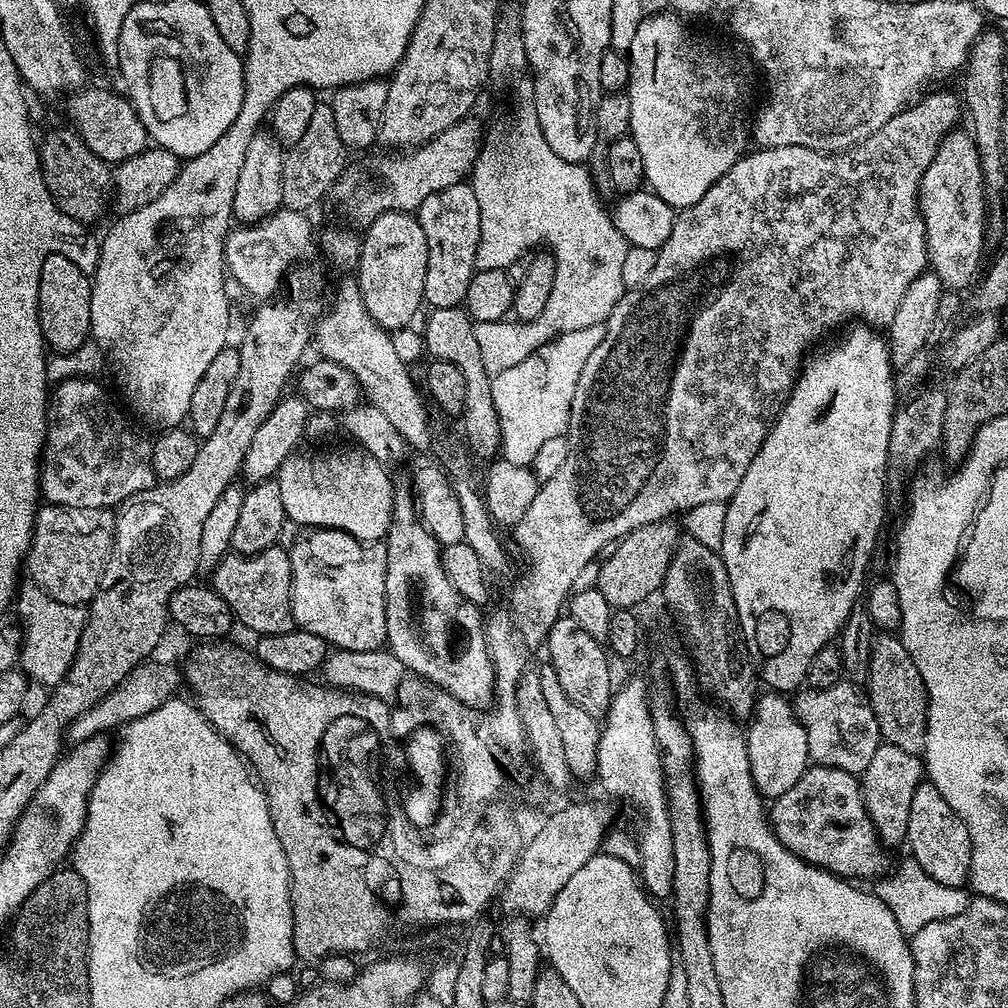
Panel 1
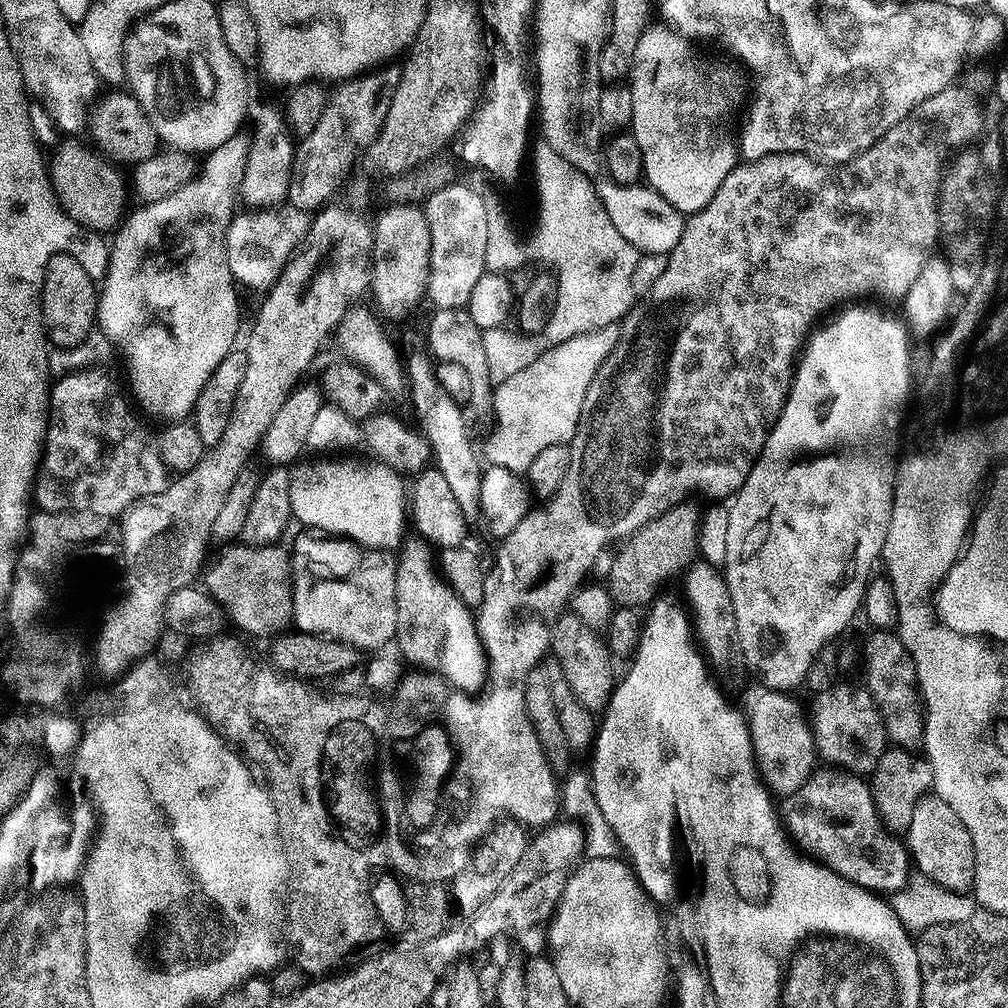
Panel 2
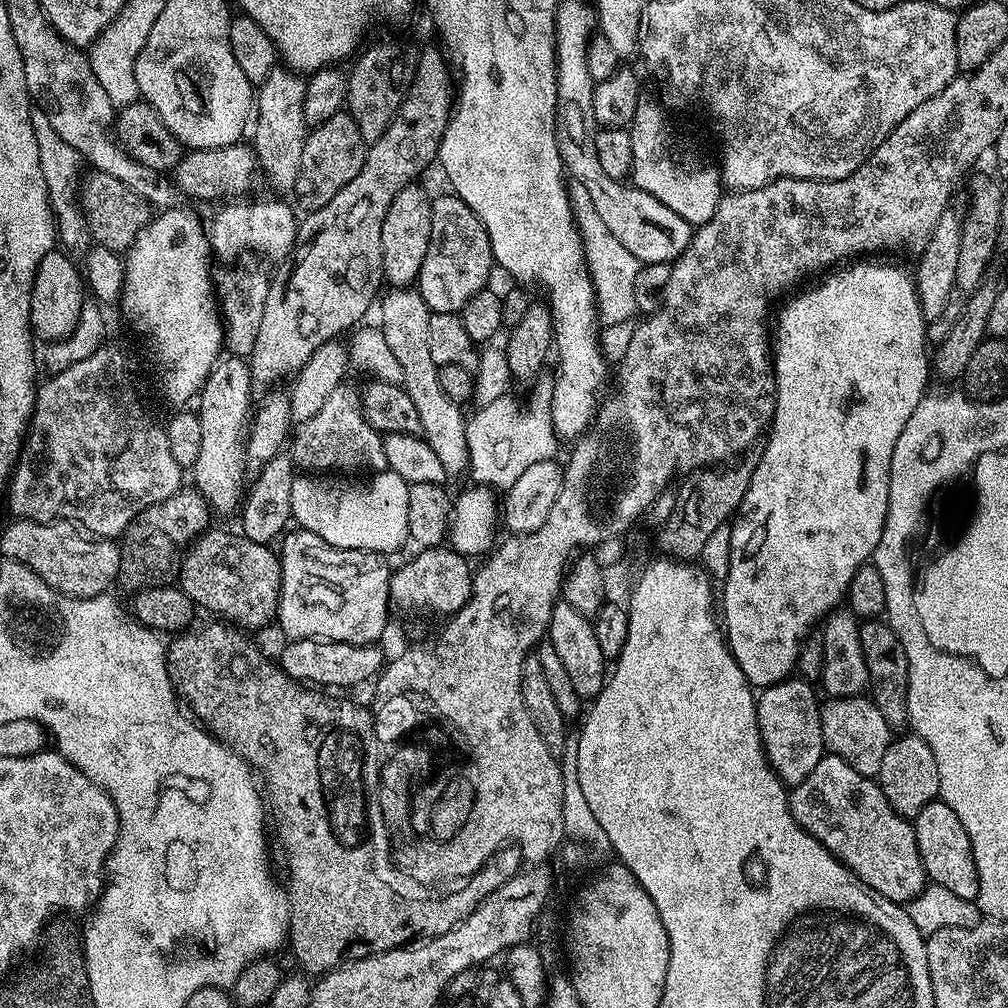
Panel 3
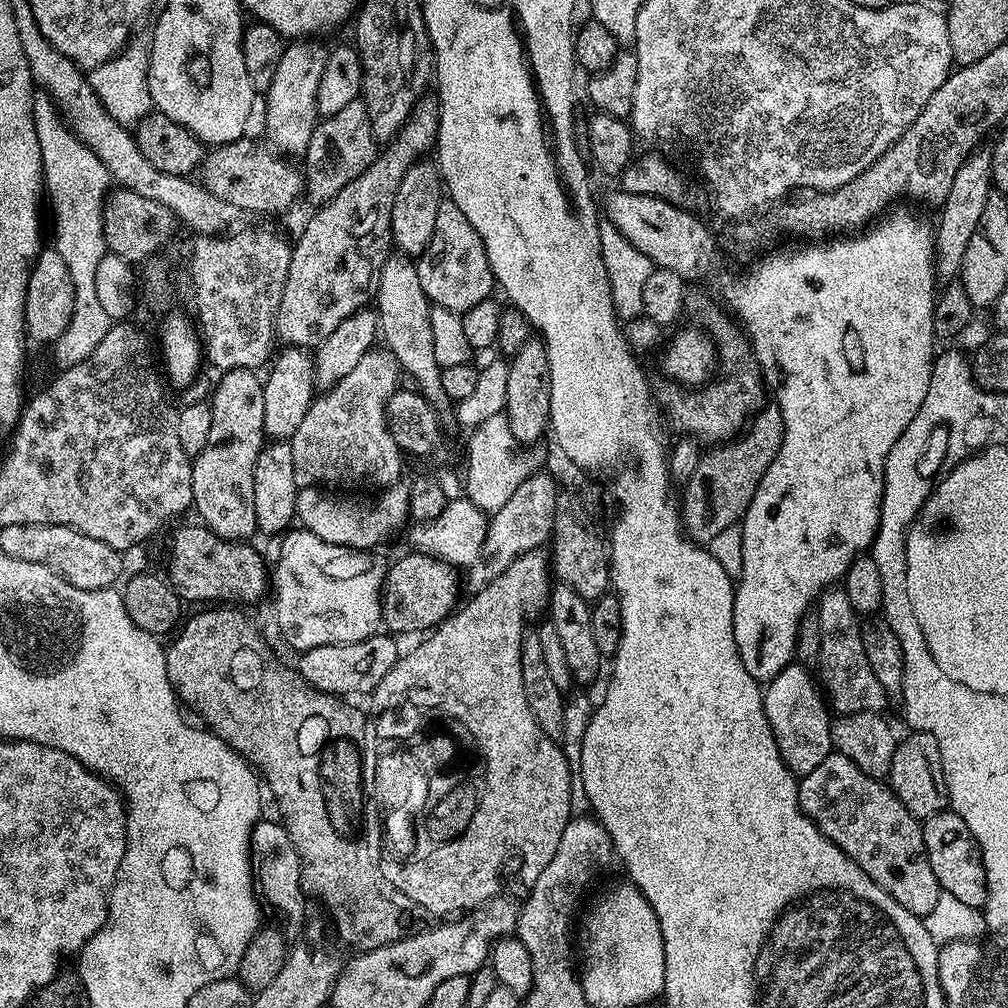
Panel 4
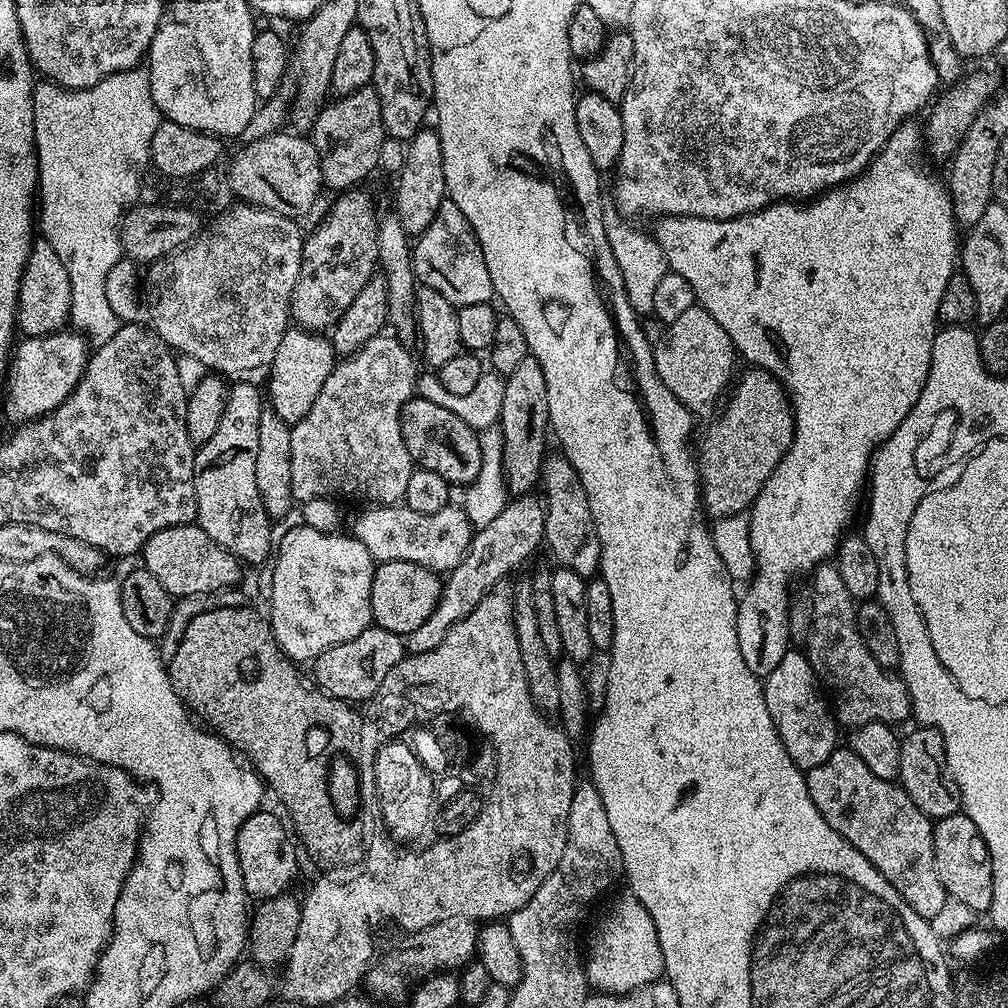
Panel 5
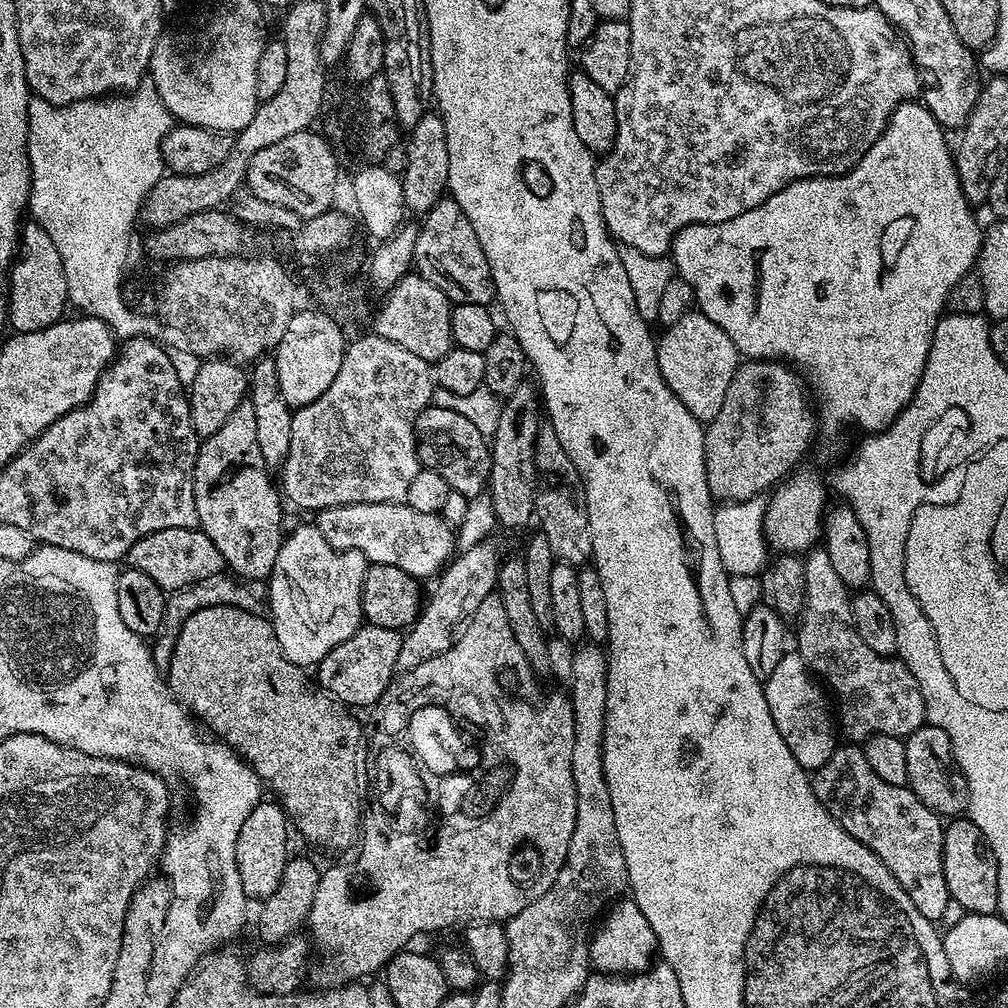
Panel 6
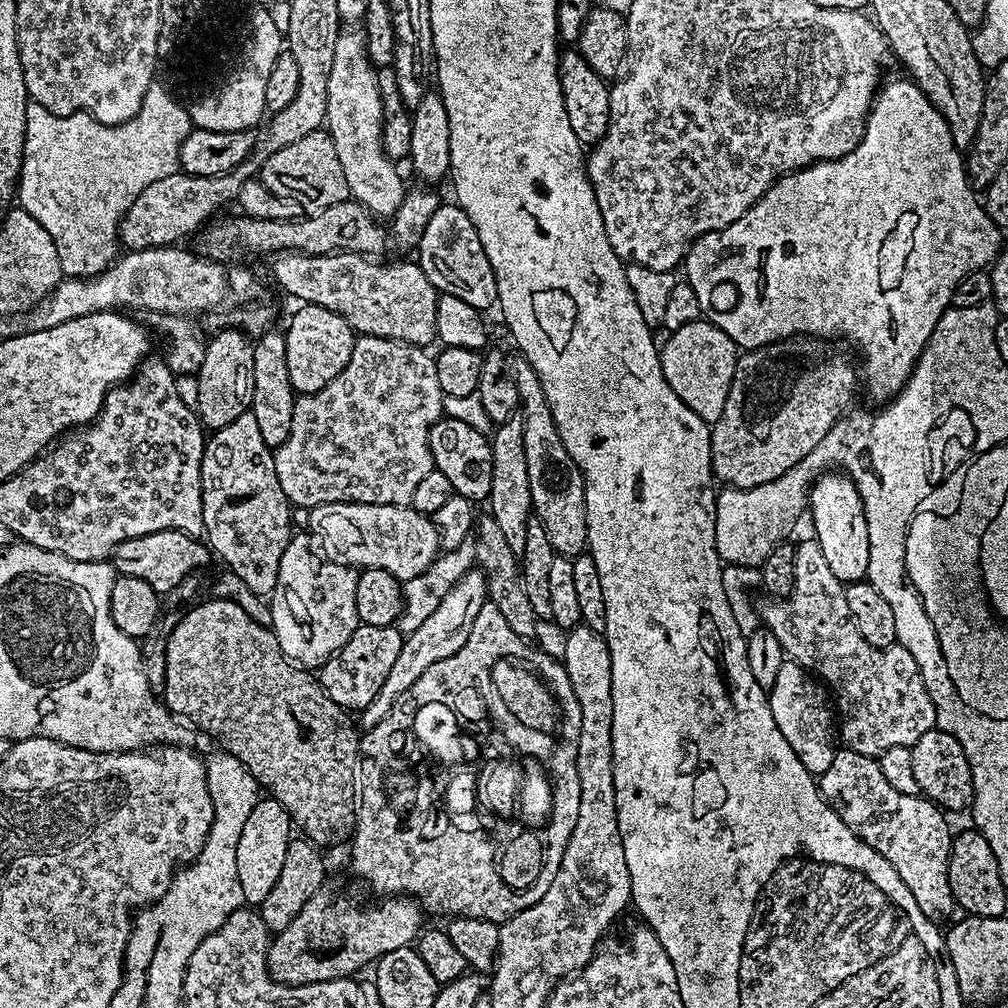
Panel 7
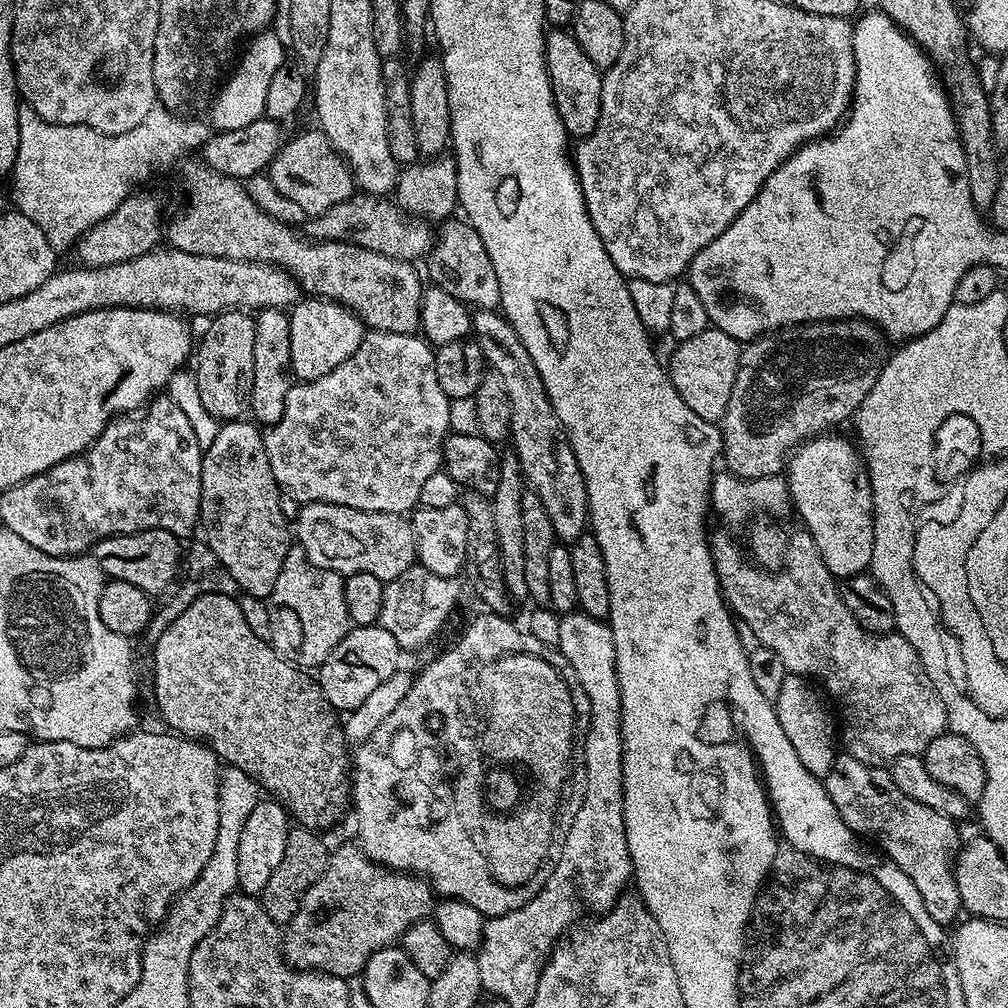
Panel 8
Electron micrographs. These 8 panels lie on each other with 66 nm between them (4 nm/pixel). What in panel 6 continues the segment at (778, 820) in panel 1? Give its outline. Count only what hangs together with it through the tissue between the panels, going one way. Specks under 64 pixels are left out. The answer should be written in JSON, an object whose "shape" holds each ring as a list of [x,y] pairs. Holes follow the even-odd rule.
{"shape":[[[852,742],[841,743],[830,754],[830,758],[820,768],[811,773],[812,789],[826,806],[826,810],[850,834],[850,838],[858,838],[862,846],[866,846],[879,860],[884,863],[886,870],[898,878],[902,890],[910,894],[910,902],[918,906],[918,914],[933,922],[940,922],[945,913],[946,904],[950,899],[946,886],[946,874],[942,870],[942,842],[944,841],[944,824],[941,816],[930,806],[921,802],[911,788],[907,786],[890,786],[890,782],[882,782],[874,770],[870,770],[870,762],[866,762],[863,747]]]}

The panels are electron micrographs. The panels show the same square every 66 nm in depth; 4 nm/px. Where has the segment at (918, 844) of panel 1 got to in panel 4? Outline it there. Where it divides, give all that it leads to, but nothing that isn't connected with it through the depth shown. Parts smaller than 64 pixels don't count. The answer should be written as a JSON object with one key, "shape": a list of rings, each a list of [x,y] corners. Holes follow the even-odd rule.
{"shape":[[[945,810],[925,818],[922,827],[926,858],[930,858],[930,870],[934,870],[934,878],[938,878],[941,889],[954,895],[967,906],[983,909],[988,893],[986,874],[980,850],[976,847],[976,840],[970,834],[970,826],[962,822],[957,812]]]}

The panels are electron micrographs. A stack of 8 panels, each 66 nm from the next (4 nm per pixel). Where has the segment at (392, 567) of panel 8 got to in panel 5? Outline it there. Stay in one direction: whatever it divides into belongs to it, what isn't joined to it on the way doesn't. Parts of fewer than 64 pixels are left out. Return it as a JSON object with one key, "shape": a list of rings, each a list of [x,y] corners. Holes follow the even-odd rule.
{"shape":[[[372,506],[369,509],[357,518],[350,532],[370,550],[372,559],[377,562],[414,562],[437,574],[448,574],[462,562],[471,546],[474,529],[463,507],[449,506],[438,510],[438,514],[418,514],[407,506]]]}

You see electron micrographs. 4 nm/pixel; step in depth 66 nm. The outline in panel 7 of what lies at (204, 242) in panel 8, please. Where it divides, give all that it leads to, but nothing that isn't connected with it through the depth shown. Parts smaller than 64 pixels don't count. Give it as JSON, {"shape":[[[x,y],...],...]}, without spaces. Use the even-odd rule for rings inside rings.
{"shape":[[[281,252],[271,261],[272,276],[293,296],[304,304],[317,304],[334,310],[361,336],[377,336],[387,340],[401,340],[403,344],[428,346],[436,340],[438,302],[436,287],[426,278],[419,263],[400,258],[397,264],[379,264],[379,259],[369,258],[359,252],[331,252],[321,256],[307,256],[305,252]]]}

